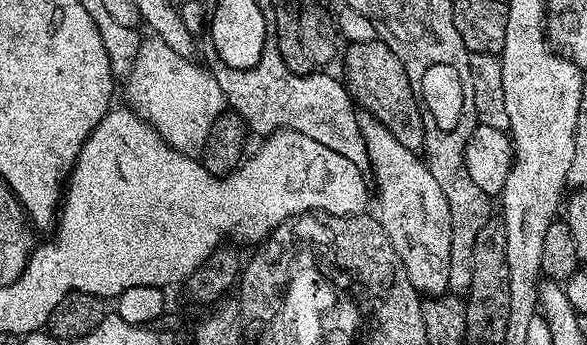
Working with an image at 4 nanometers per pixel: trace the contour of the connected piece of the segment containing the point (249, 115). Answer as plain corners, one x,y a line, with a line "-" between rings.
278,51
274,54
274,67
240,69
240,73
224,73
220,67
212,74
225,95
225,102
238,112
253,134
255,131
258,137
265,137
279,129
304,133
306,137
312,137
312,141
328,145
332,153
348,157
348,161
355,163
363,173
370,171
368,145
360,131
356,103
341,78
333,79
319,73
292,73

